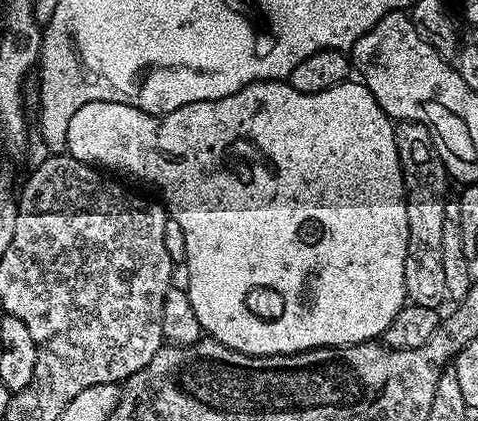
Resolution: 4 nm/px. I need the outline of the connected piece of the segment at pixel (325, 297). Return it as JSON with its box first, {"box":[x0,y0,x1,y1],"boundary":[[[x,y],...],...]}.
{"box":[66,80,408,356],"boundary":[[[286,80],[251,82],[230,96],[186,104],[174,112],[162,115],[147,114],[121,102],[87,102],[70,119],[66,150],[74,160],[89,164],[99,163],[105,171],[115,172],[117,175],[129,174],[130,177],[153,186],[160,193],[159,201],[168,211],[169,219],[176,222],[186,236],[186,289],[188,299],[194,304],[194,316],[198,316],[201,331],[216,342],[226,344],[226,348],[246,352],[250,356],[278,356],[297,354],[323,346],[349,346],[370,342],[383,335],[390,320],[394,320],[394,316],[398,316],[398,312],[406,304],[408,293],[404,265],[408,225],[404,199],[404,169],[400,166],[398,156],[396,126],[393,119],[380,107],[378,100],[374,100],[367,86],[359,80],[339,82],[334,88],[326,88],[313,94],[298,92],[298,88],[294,88]]]}

